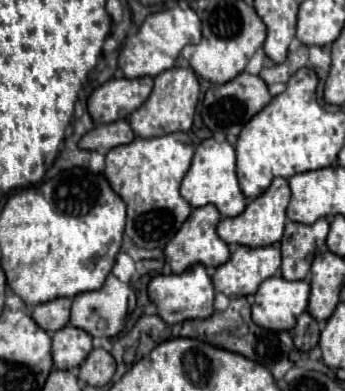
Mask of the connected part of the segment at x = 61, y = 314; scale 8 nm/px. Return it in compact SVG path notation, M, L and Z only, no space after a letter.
M53 299L49 303L41 303L33 307L33 321L45 331L59 331L69 323L71 299Z

